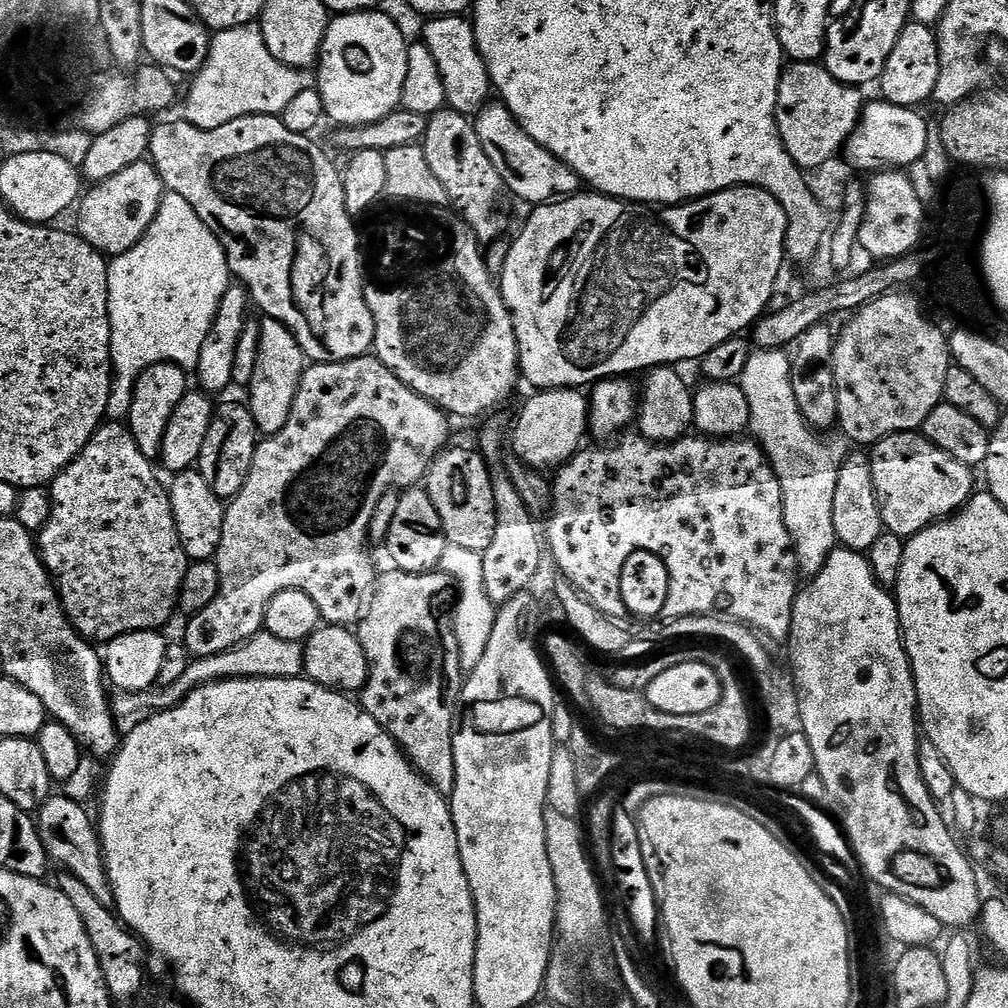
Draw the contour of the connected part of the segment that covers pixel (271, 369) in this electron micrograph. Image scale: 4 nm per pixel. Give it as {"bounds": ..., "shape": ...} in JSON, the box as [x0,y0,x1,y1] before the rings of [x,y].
{"bounds":[250,322,302,436],"shape":[[[264,322],[264,325],[259,325],[258,331],[260,354],[256,361],[256,373],[252,376],[250,385],[250,409],[257,429],[264,436],[272,436],[282,428],[292,409],[292,399],[302,371],[302,358],[294,338],[280,324]]]}

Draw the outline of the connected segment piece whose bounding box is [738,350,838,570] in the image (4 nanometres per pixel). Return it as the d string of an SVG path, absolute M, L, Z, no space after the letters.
M756 350L749 355L745 362L745 368L739 374L738 387L741 395L745 398L747 427L750 432L752 428L753 434L751 433L751 435L754 437L755 443L762 449L767 463L770 465L771 475L772 472L776 475L776 484L780 487L778 507L784 519L784 529L788 534L791 547L794 549L795 563L797 560L802 567L816 570L830 555L830 547L828 548L830 536L826 531L826 521L828 520L828 505L834 479L838 474L838 467L836 468L835 462L832 461L831 450L808 430L809 425L798 407L793 392L793 381L794 369L787 351Z

